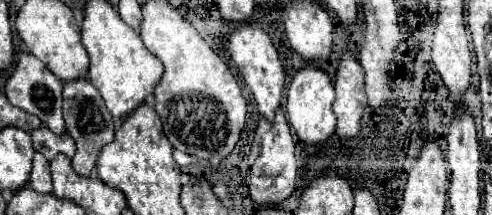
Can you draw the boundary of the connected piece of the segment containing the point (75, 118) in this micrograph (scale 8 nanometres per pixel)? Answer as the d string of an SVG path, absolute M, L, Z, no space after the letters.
M78 79L72 83L64 83L64 119L68 127L68 135L76 141L76 155L72 159L72 167L82 177L92 177L96 169L98 155L104 145L114 141L114 119L108 115L108 109L104 107L104 99L100 99L100 93L88 79Z

